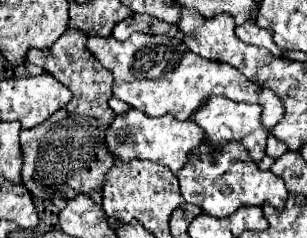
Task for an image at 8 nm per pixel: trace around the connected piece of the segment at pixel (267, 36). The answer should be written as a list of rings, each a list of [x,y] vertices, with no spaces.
[[[254,20],[244,22],[242,26],[236,26],[236,36],[244,42],[244,44],[252,44],[252,46],[262,46],[266,50],[270,50],[274,56],[280,56],[282,50],[276,48],[274,40],[272,40],[272,32],[260,28]]]

